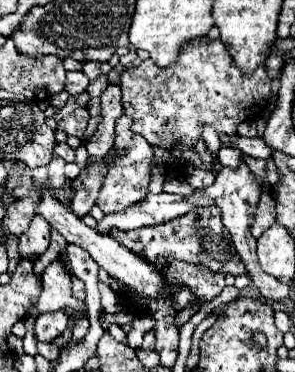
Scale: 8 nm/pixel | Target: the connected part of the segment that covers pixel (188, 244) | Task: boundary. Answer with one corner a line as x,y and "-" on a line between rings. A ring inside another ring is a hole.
195,207
187,215
175,217
167,223
135,229
135,231
119,231
115,229
111,233
115,241
119,241
123,247
131,249
135,255
157,261
159,257
165,257
167,261
187,261
187,263
217,263
217,273
223,275
243,275
245,267
235,255
235,247
231,247
231,237
227,235
227,229
223,229
219,207

